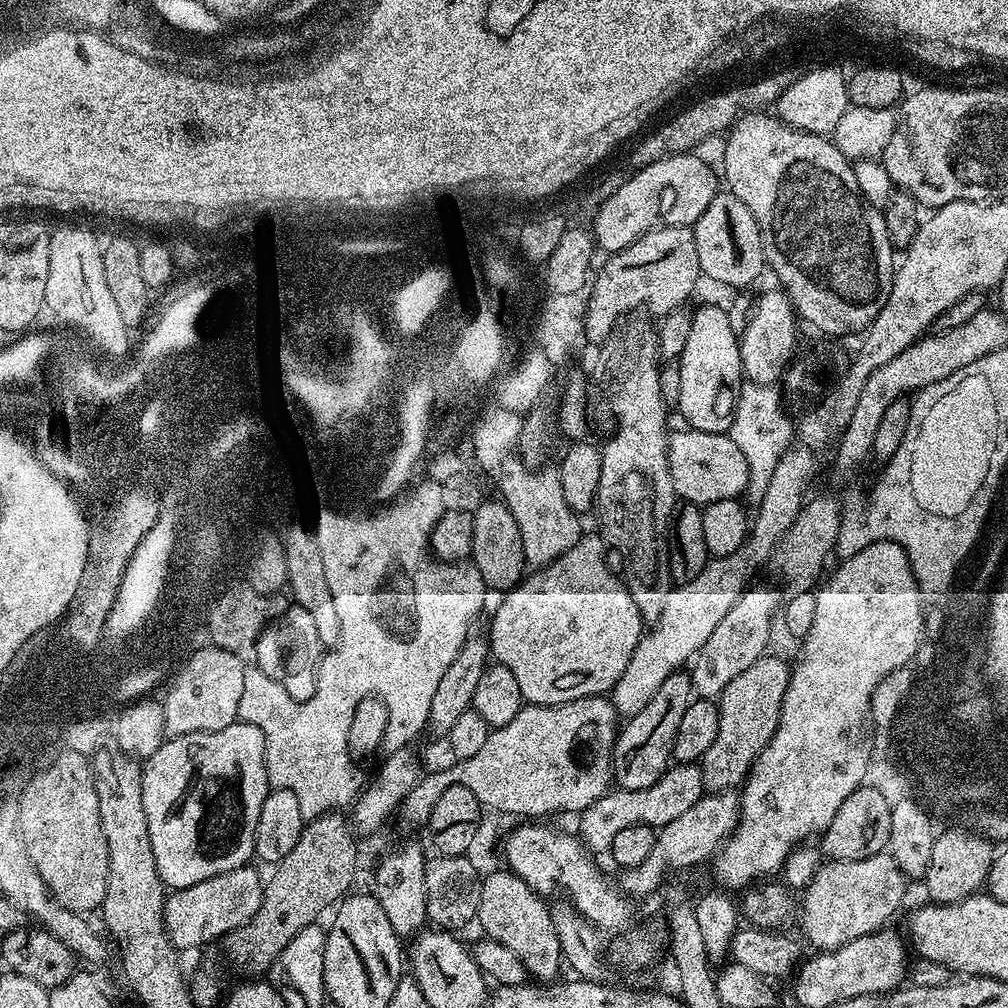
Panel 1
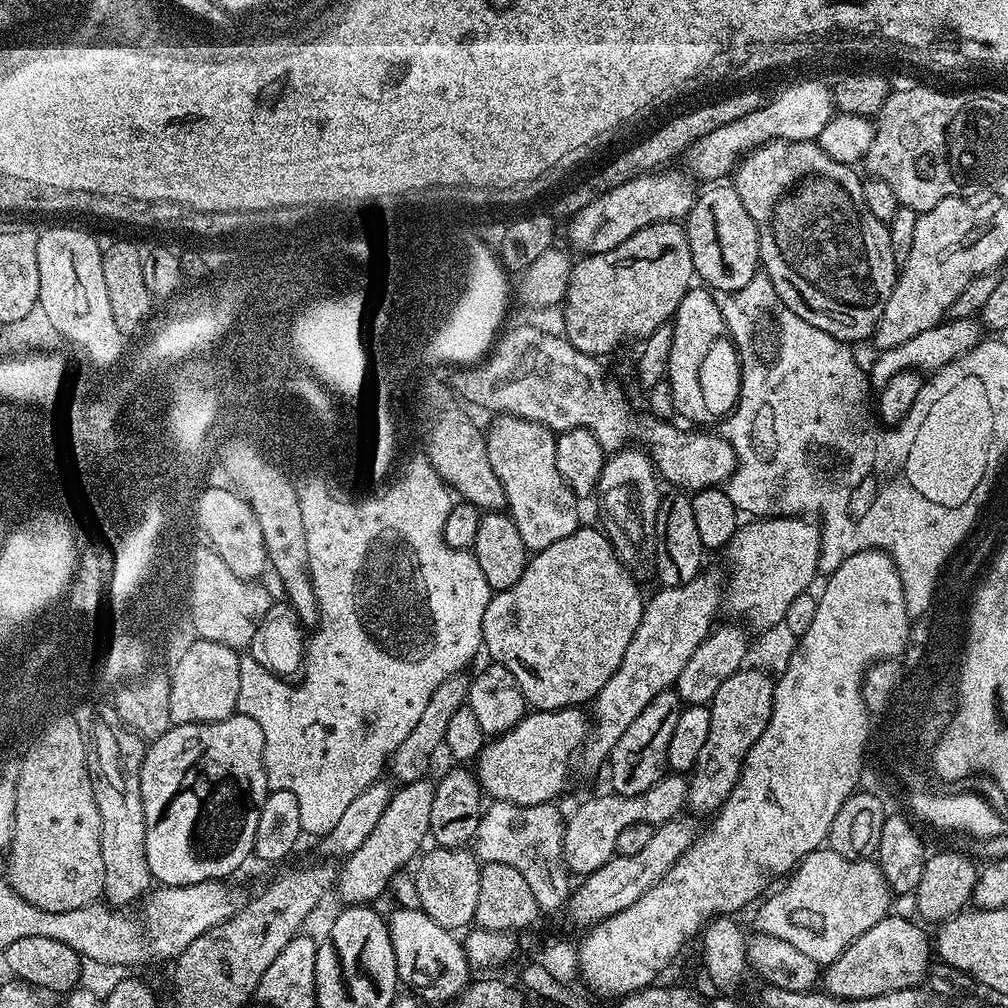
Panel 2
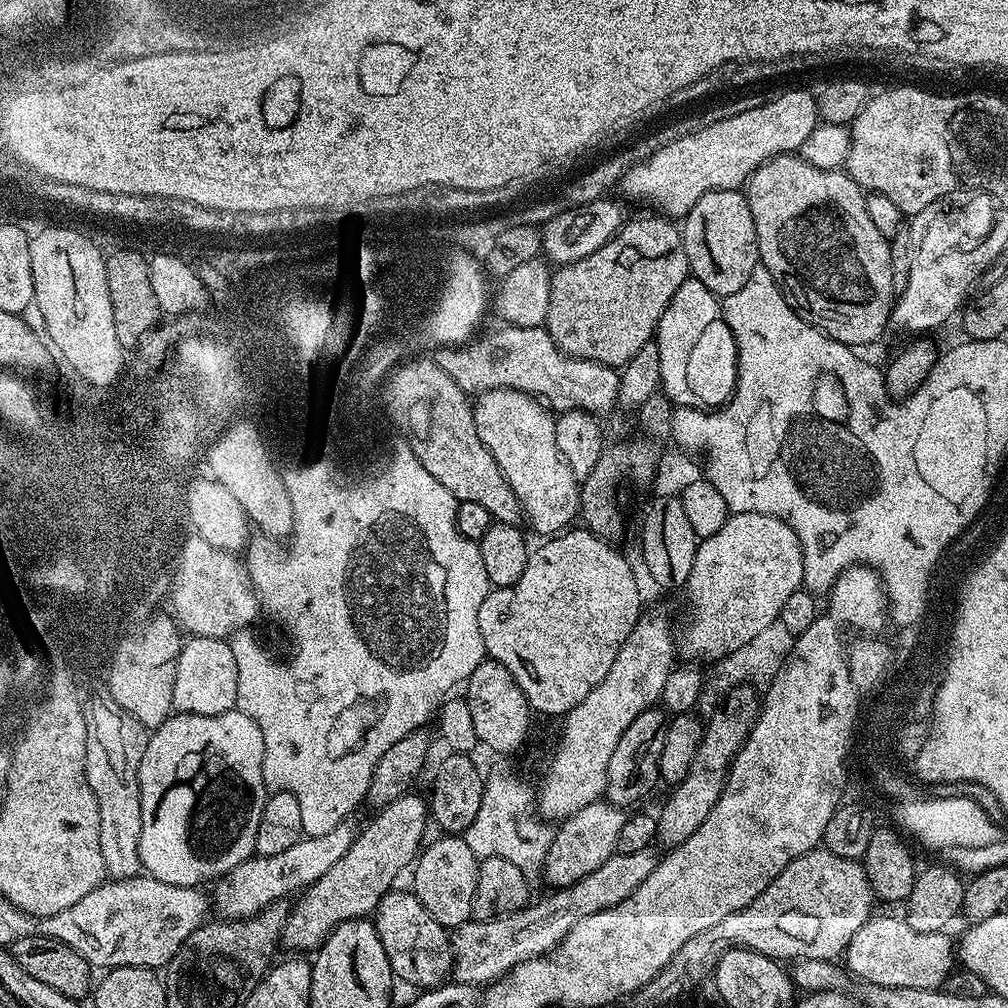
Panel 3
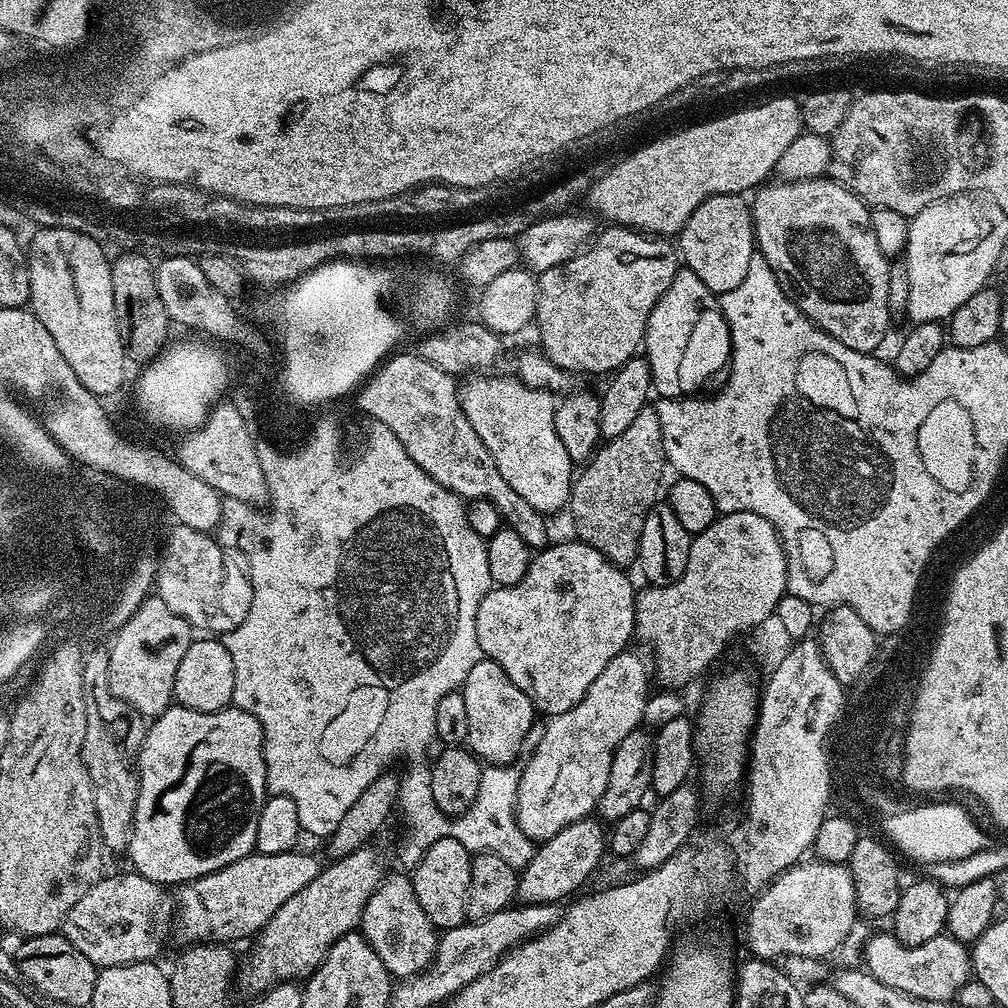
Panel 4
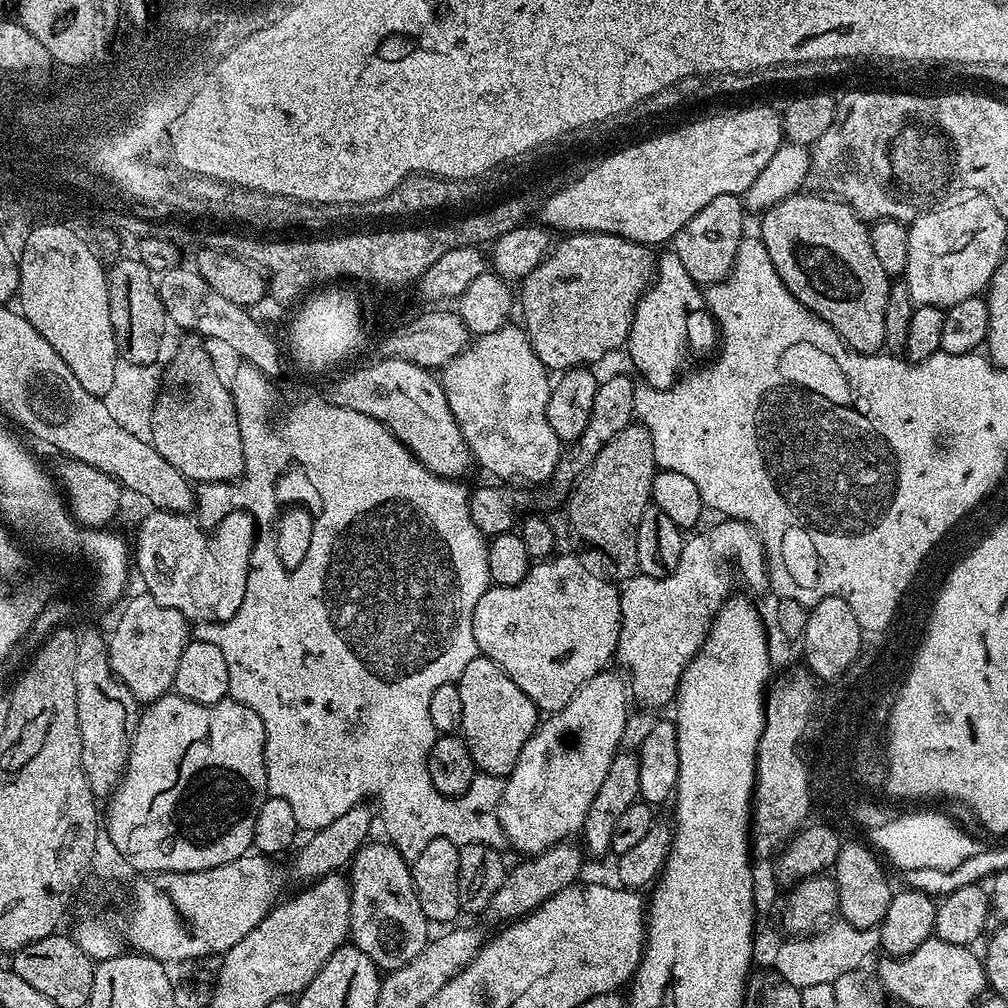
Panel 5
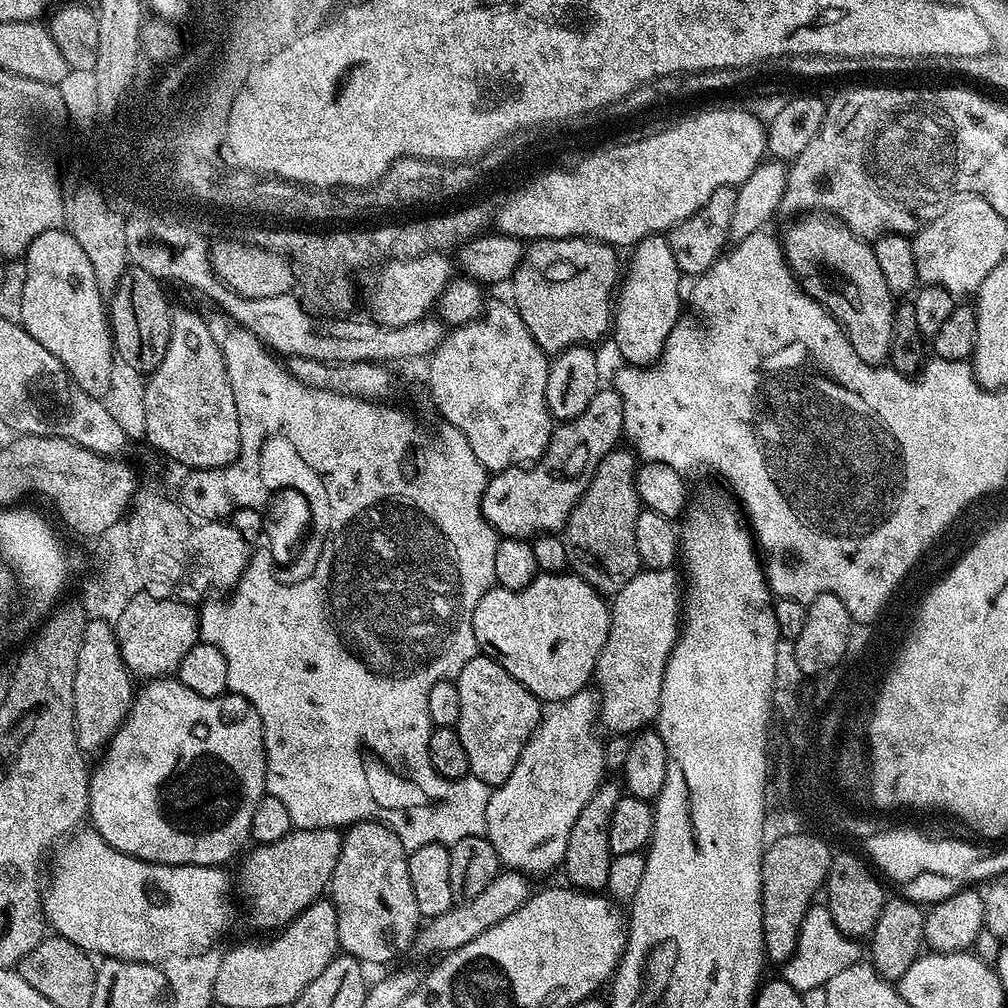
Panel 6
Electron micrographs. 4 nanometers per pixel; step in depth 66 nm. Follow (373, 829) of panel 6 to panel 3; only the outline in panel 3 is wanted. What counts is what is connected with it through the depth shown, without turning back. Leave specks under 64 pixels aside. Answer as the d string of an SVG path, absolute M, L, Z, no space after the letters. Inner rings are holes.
M391 890L385 893L375 908L374 923L378 930L378 938L382 942L382 950L386 950L386 958L397 981L405 980L406 983L413 984L416 990L427 990L437 988L449 979L452 971L452 942L449 929L434 922L426 906L422 906L422 902L418 902L418 898L411 891Z

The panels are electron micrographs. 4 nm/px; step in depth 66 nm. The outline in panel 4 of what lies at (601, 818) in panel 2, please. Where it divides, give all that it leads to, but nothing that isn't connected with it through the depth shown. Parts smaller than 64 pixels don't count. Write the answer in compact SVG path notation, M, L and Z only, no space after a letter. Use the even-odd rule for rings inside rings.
M585 818L558 830L554 838L543 841L533 851L530 862L519 873L516 900L521 904L556 904L575 897L603 856L606 856L606 828L599 819Z

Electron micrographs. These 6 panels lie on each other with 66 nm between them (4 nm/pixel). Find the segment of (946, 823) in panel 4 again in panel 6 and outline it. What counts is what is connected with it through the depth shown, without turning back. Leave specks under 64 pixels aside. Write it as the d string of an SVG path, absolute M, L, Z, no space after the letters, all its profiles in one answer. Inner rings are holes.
M893 830L891 835L876 836L875 839L868 840L870 852L866 855L867 859L881 873L884 871L890 879L898 882L905 882L925 873L956 875L966 870L970 862L979 860L981 849L977 845L975 848L964 840L939 840L930 835L927 831Z

